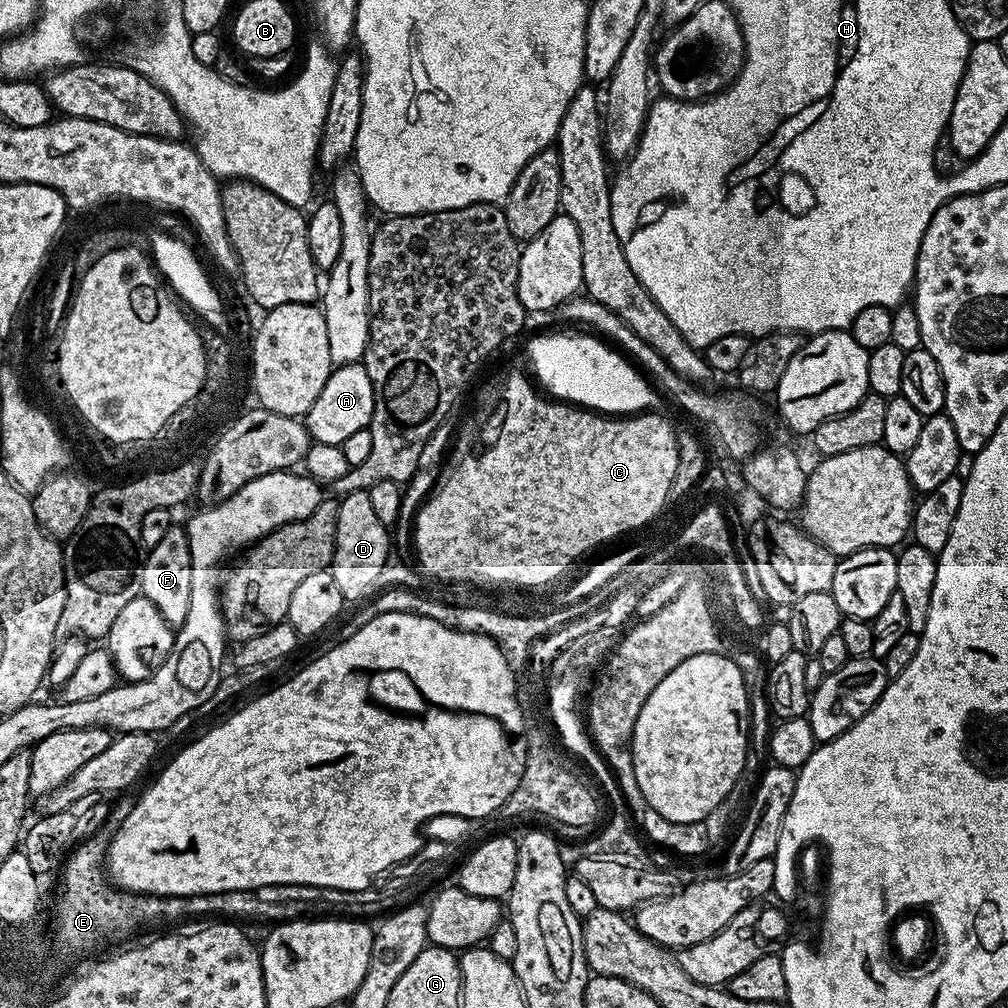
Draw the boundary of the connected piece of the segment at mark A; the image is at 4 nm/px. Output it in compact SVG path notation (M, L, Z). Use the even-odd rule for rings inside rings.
M363 363L341 364L333 367L322 394L310 406L306 417L309 437L317 444L341 444L350 434L369 427L374 414L374 386L370 374L366 374Z

